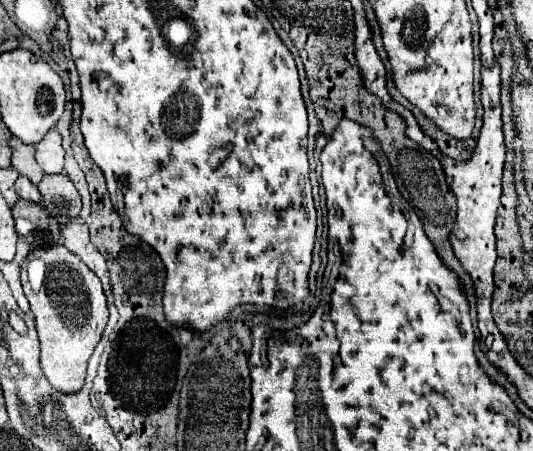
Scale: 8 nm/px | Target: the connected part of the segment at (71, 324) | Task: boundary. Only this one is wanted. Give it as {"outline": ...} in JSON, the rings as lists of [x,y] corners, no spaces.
{"outline":[[[65,245],[39,249],[31,257],[41,257],[47,265],[47,275],[37,293],[31,289],[27,279],[27,267],[21,269],[23,291],[35,315],[35,325],[41,341],[41,369],[55,389],[63,393],[79,391],[85,379],[87,359],[91,357],[107,325],[109,311],[105,293],[97,275],[93,275],[91,269]]]}

